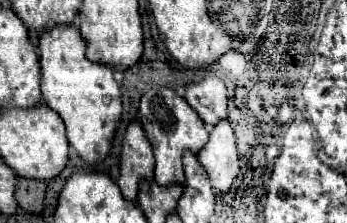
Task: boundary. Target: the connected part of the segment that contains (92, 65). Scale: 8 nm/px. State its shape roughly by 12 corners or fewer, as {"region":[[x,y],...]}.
{"region":[[79,29],[39,37],[41,95],[93,165],[121,119],[113,69]]}

